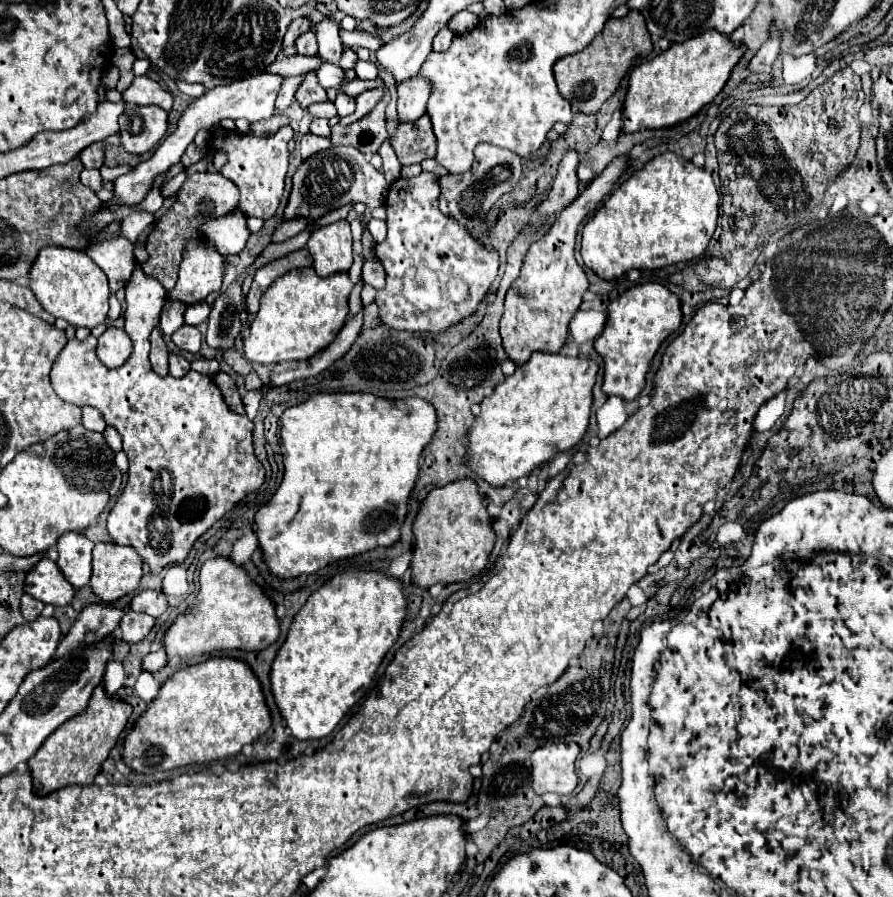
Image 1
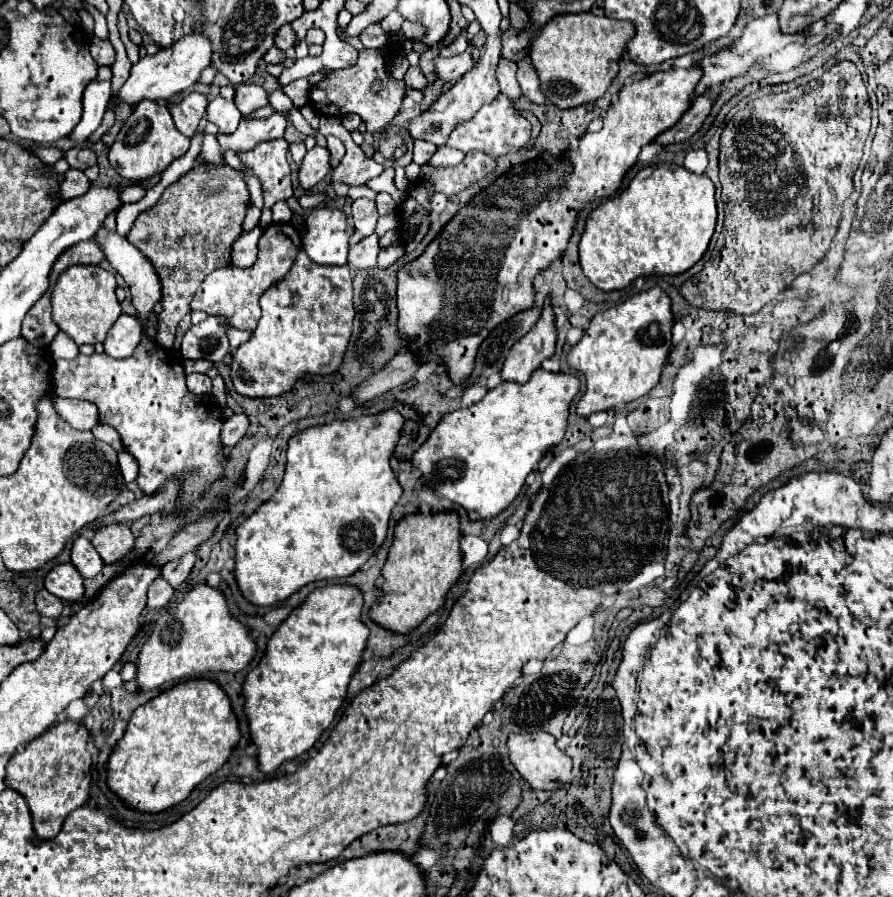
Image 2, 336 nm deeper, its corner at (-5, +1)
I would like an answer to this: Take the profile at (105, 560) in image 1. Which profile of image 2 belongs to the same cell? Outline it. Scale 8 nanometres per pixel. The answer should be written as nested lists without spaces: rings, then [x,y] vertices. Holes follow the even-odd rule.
[[[111,524],[97,530],[91,542],[105,564],[117,564],[125,560],[135,548],[135,536],[125,524]]]

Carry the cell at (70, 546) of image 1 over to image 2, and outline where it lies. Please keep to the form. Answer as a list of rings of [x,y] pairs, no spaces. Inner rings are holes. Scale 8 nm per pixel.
[[[79,536],[79,538],[73,542],[71,562],[73,562],[73,566],[79,570],[79,574],[81,574],[83,578],[95,578],[95,576],[101,572],[101,568],[103,568],[101,556],[95,552],[93,544],[91,544],[89,538],[85,538],[85,536]]]

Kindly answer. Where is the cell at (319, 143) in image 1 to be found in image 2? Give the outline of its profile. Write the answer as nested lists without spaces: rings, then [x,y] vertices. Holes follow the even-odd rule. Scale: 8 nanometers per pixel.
[[[313,146],[303,158],[303,164],[299,168],[299,182],[303,188],[311,188],[319,184],[329,174],[329,170],[331,170],[329,150],[323,146]]]

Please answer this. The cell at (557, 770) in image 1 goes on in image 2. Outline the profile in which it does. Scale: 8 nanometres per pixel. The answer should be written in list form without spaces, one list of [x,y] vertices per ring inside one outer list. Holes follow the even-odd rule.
[[[539,730],[539,732],[531,732],[531,734],[511,734],[509,750],[511,750],[511,762],[515,764],[517,772],[535,790],[555,792],[571,780],[571,758],[555,746],[555,736],[551,736],[549,732]]]

